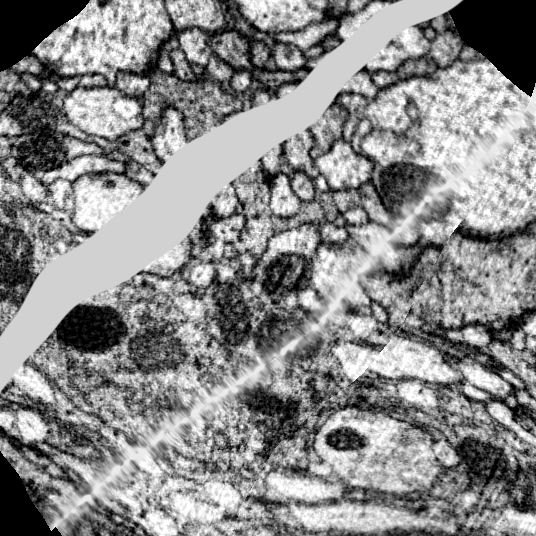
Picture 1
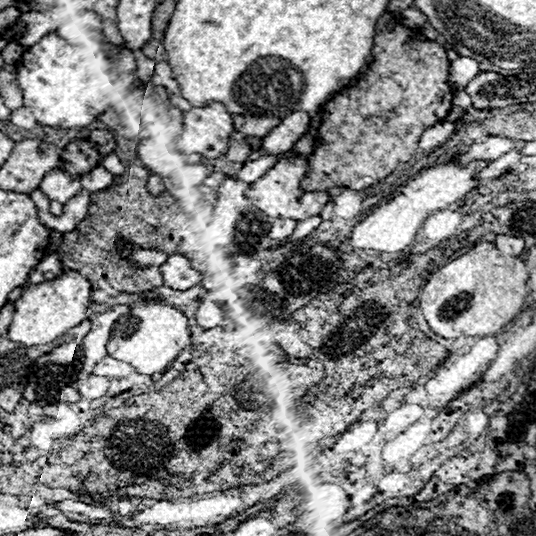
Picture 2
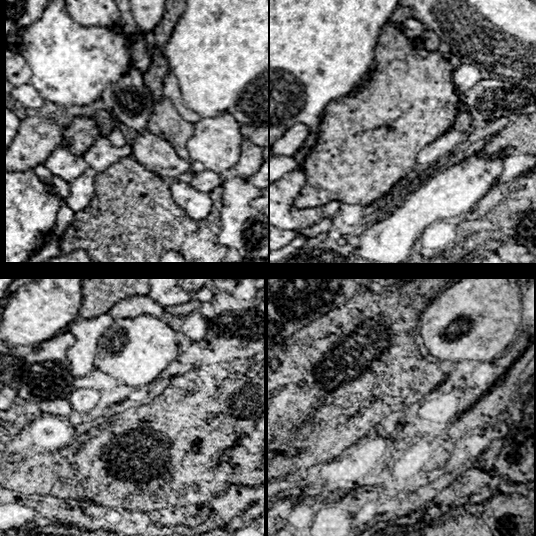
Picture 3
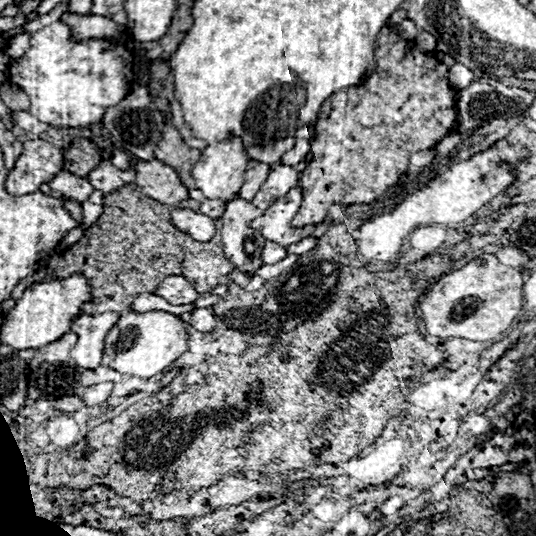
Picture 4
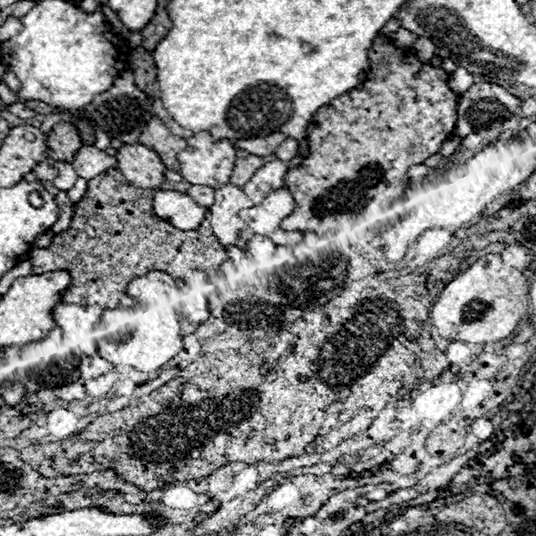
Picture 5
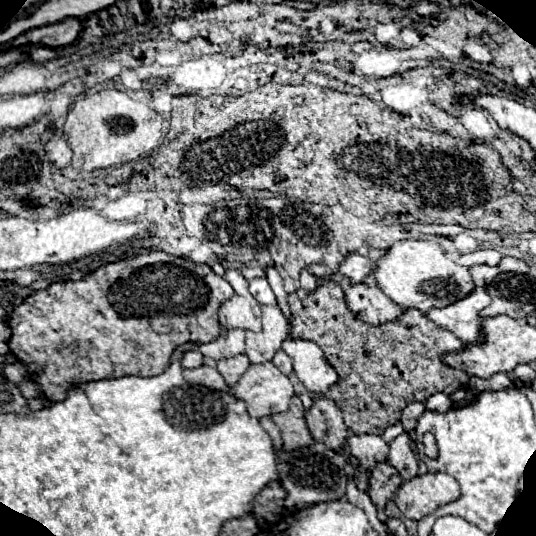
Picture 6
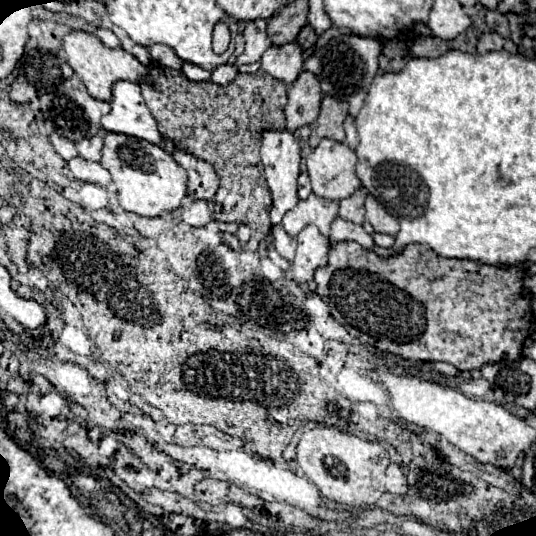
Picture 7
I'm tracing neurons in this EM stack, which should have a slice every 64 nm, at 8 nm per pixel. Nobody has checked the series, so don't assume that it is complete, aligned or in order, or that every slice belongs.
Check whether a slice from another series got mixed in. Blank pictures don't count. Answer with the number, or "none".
none

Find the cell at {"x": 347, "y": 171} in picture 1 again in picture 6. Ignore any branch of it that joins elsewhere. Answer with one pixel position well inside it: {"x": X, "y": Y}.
{"x": 266, "y": 389}

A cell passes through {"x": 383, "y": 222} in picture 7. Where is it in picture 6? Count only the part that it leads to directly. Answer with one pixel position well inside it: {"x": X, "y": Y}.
{"x": 204, "y": 374}

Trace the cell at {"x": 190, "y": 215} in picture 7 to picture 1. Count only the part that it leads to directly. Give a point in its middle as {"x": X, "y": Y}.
{"x": 202, "y": 276}

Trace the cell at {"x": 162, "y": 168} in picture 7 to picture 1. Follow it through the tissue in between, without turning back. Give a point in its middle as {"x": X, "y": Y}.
{"x": 110, "y": 203}

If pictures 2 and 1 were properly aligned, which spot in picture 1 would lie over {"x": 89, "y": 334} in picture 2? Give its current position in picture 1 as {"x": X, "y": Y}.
{"x": 81, "y": 155}

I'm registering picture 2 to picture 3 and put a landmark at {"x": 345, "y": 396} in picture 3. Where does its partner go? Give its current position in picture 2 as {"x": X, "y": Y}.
{"x": 348, "y": 371}

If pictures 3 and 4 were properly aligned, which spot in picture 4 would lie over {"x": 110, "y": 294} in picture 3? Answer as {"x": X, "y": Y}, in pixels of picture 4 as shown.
{"x": 123, "y": 293}

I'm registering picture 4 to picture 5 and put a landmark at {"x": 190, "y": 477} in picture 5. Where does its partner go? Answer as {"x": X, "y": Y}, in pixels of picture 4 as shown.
{"x": 184, "y": 480}

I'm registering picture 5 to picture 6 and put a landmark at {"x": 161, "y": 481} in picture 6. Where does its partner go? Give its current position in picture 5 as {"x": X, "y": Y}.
{"x": 239, "y": 30}

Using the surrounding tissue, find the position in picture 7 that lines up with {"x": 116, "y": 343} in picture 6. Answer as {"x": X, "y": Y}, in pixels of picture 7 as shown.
{"x": 438, "y": 285}

